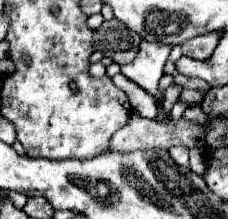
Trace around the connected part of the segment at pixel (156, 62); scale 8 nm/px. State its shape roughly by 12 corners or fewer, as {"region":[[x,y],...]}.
{"region":[[143,40],[135,62],[125,74],[157,104],[159,80],[171,46]]}

